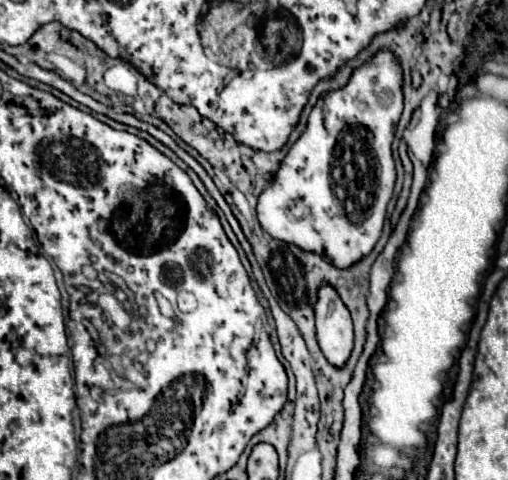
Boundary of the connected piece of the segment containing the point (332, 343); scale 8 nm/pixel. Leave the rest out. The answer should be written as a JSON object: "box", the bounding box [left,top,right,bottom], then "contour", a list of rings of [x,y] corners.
{"box":[315,285,353,367],"contour":[[[323,285],[319,289],[315,321],[319,347],[325,359],[333,367],[343,367],[353,349],[353,323],[349,311],[331,285]]]}

